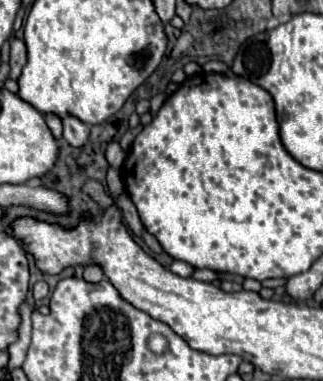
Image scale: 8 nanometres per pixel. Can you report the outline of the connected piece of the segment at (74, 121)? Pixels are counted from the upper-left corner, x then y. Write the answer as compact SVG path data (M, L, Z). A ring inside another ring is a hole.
M65 116L63 120L63 138L71 146L83 146L89 138L89 126L75 116Z

